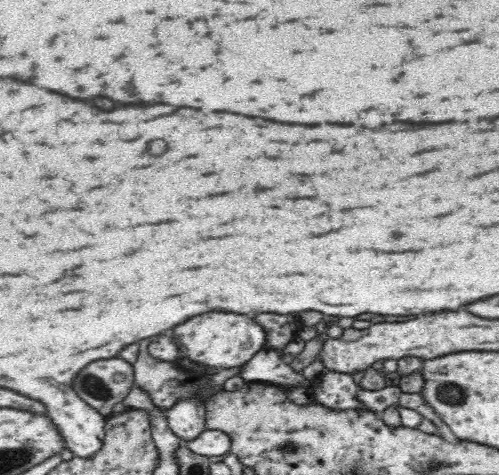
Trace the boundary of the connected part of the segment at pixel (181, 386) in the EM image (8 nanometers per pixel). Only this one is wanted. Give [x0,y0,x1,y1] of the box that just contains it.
[133,340,207,410]

